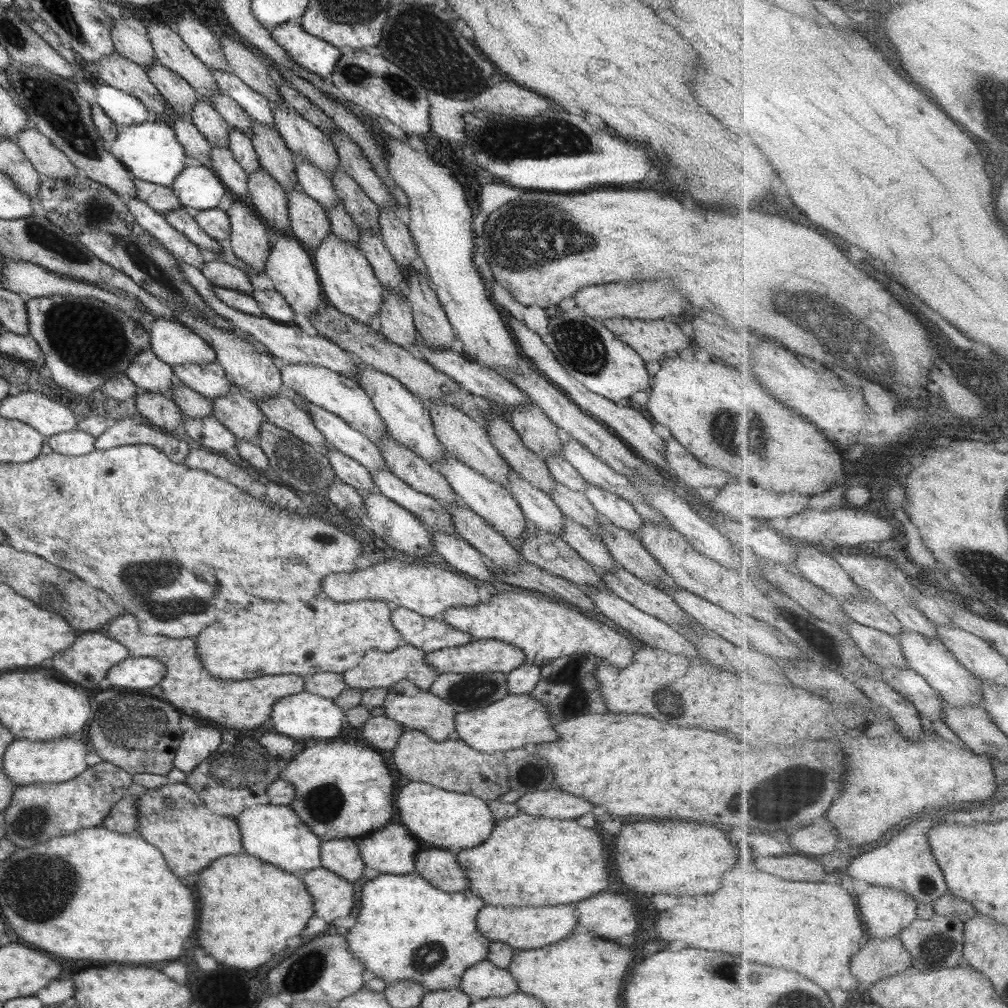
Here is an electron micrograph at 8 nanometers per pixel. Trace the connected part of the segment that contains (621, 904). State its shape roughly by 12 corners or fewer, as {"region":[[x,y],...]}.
{"region":[[602,891],[574,903],[573,933],[630,941],[636,906]]}

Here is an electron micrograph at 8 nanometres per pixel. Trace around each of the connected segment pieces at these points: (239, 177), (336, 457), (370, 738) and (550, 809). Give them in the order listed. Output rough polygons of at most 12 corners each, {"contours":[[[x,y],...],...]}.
{"contours":[[[212,145],[211,169],[233,192],[250,203],[248,174],[232,151]],[[330,443],[325,455],[338,479],[360,496],[378,492],[371,472]],[[384,715],[361,728],[370,747],[392,751],[404,725]],[[560,789],[520,795],[529,816],[568,821],[592,802]]]}

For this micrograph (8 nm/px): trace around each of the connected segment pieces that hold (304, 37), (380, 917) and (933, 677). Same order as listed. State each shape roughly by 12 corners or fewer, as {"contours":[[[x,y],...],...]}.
{"contours":[[[300,23],[270,35],[304,69],[330,78],[340,49]],[[424,877],[362,886],[345,938],[386,984],[458,989],[484,899]],[[904,628],[910,668],[944,700],[983,705],[983,680],[942,639]]]}

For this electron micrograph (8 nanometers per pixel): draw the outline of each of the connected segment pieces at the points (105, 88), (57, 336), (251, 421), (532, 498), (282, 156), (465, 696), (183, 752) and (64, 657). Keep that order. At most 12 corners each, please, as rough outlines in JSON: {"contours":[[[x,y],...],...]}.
{"contours":[[[107,84],[96,104],[118,125],[152,120],[144,103]],[[96,298],[26,302],[58,386],[100,390],[148,348],[139,322]],[[236,385],[212,398],[212,415],[237,439],[255,442],[263,412]],[[514,469],[506,488],[542,533],[562,534],[566,517],[550,494]],[[253,120],[260,167],[284,192],[298,187],[295,156],[274,127]],[[508,673],[439,674],[431,694],[471,712],[509,694]],[[216,726],[183,733],[173,766],[188,774],[223,744]],[[99,631],[79,632],[52,668],[84,688],[105,686],[128,649]]]}

